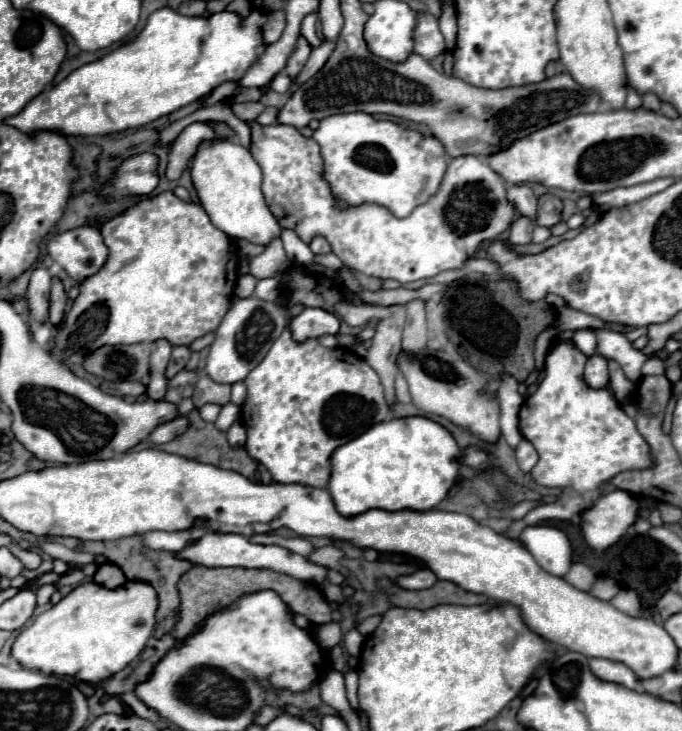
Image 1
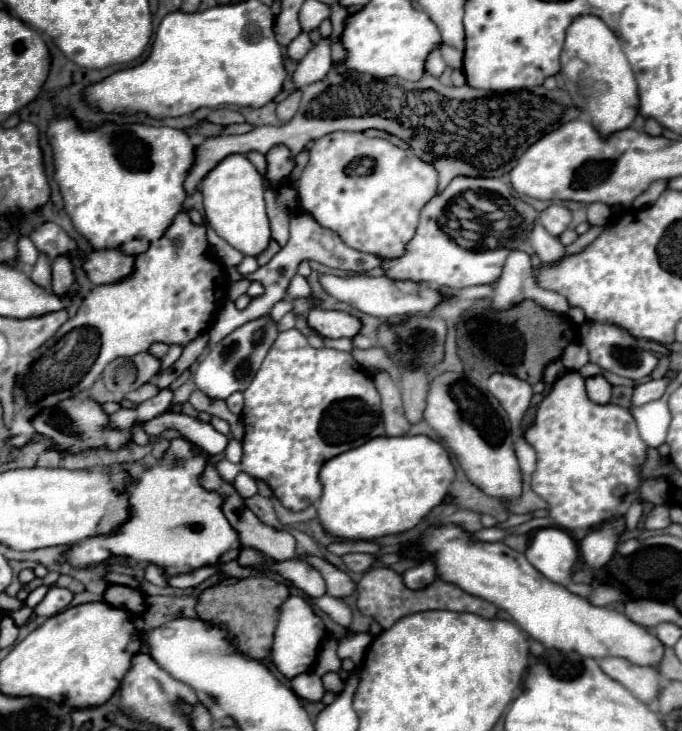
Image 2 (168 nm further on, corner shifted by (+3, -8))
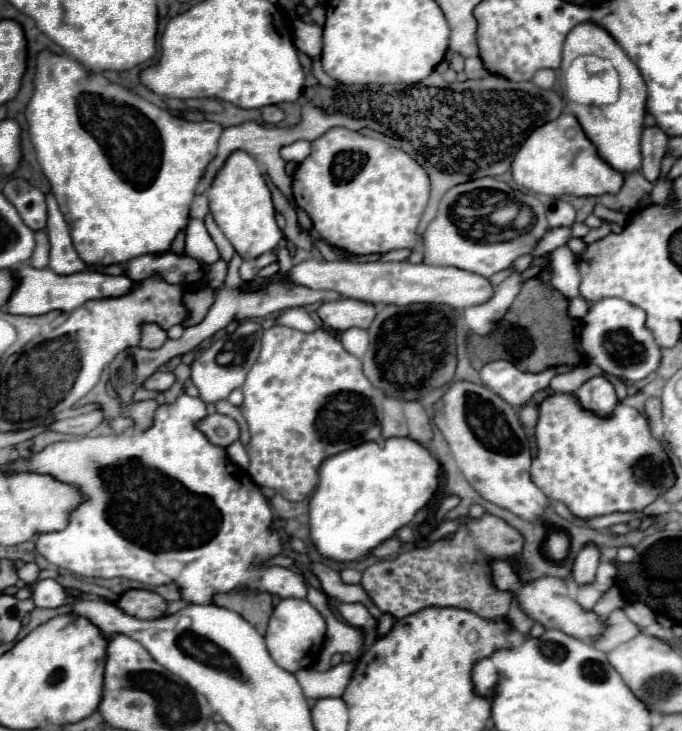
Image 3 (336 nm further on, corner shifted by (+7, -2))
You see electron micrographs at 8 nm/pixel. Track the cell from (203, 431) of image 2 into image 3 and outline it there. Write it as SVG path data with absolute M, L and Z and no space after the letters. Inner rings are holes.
M218 412L204 418L204 422L200 422L200 430L204 430L204 434L208 434L210 442L216 442L216 446L230 446L240 436L236 420Z

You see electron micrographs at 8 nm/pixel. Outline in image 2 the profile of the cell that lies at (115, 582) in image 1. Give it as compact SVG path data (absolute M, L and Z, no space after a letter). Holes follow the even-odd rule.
M118 584L108 586L104 592L104 600L110 606L122 608L136 618L140 618L144 612L144 594L134 588L128 588L128 586L118 586Z

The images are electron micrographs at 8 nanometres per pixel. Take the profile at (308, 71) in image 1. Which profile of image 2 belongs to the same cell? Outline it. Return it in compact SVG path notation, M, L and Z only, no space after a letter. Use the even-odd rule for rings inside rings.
M294 90L286 100L282 100L280 104L278 104L278 108L276 108L276 112L278 112L278 118L280 120L290 120L294 114L296 114L296 110L298 110L298 104L300 104L300 96L302 96L302 92L300 90Z

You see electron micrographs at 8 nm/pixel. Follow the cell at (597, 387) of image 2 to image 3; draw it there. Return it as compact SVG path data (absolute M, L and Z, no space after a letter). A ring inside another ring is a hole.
M604 376L590 378L574 392L574 396L584 410L594 412L596 416L602 416L602 418L610 418L618 404L614 386Z

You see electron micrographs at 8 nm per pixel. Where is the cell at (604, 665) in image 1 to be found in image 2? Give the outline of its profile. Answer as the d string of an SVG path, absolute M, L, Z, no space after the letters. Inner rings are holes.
M608 658L600 660L598 666L604 674L608 674L612 680L620 682L624 688L628 688L638 700L648 704L658 694L658 670L654 668L640 668L634 664L628 664L628 660L620 658Z

